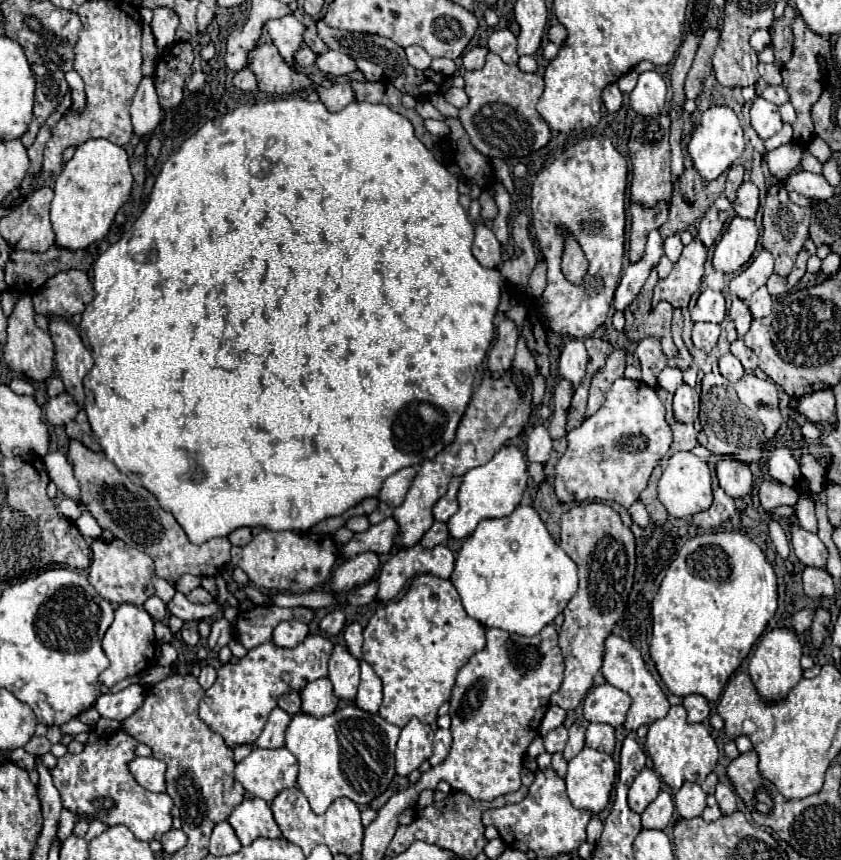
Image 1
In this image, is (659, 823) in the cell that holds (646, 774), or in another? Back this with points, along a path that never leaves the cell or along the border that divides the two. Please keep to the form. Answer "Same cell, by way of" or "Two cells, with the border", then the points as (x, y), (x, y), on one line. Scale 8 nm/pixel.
Two cells, with the border (641, 814), (643, 814), (643, 811), (659, 796), (660, 790), (664, 788)

